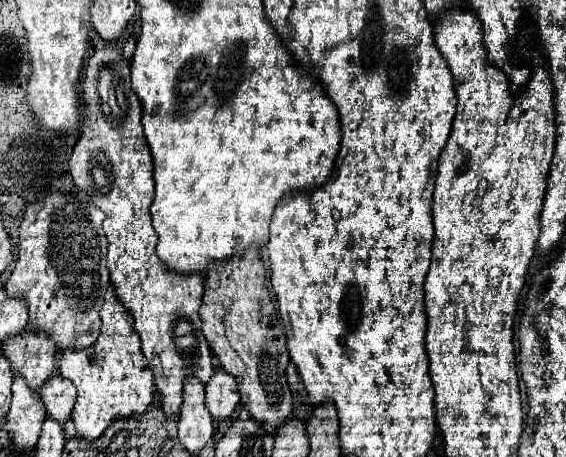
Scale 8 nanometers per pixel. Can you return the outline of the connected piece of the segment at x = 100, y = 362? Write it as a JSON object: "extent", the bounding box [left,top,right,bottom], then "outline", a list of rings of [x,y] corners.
{"extent":[60,285,154,441],"outline":[[[112,285],[106,291],[104,305],[100,309],[100,319],[102,319],[100,337],[96,339],[94,345],[86,347],[86,349],[66,349],[60,357],[60,375],[70,379],[78,389],[78,399],[76,399],[74,411],[72,411],[72,421],[76,425],[78,435],[82,435],[88,441],[96,441],[102,435],[102,431],[118,419],[126,419],[134,413],[144,413],[154,399],[154,379],[152,379],[148,361],[142,355],[140,337],[138,337],[138,333],[134,333],[132,317],[122,307],[122,303],[116,299],[116,293],[114,293]]]}

